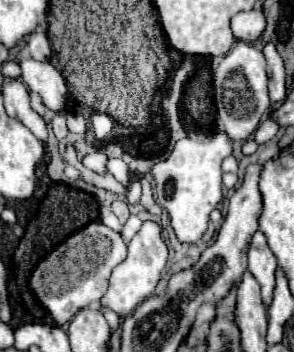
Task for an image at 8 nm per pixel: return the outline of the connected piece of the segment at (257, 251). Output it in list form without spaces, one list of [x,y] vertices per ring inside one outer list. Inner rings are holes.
[[[256,231],[250,243],[248,251],[248,271],[256,277],[256,281],[262,287],[262,303],[268,307],[272,303],[272,293],[274,293],[274,281],[276,281],[276,257],[272,255],[266,237]]]

